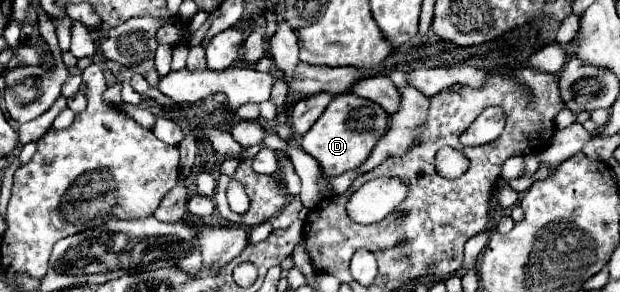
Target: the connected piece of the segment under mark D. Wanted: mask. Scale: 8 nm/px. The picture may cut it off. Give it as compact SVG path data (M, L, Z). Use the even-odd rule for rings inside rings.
M354 93L336 95L328 103L320 119L302 137L302 149L322 165L324 175L336 177L350 169L360 167L368 159L376 141L386 133L386 129L388 129L388 113L382 107L378 107L378 103L362 99Z

